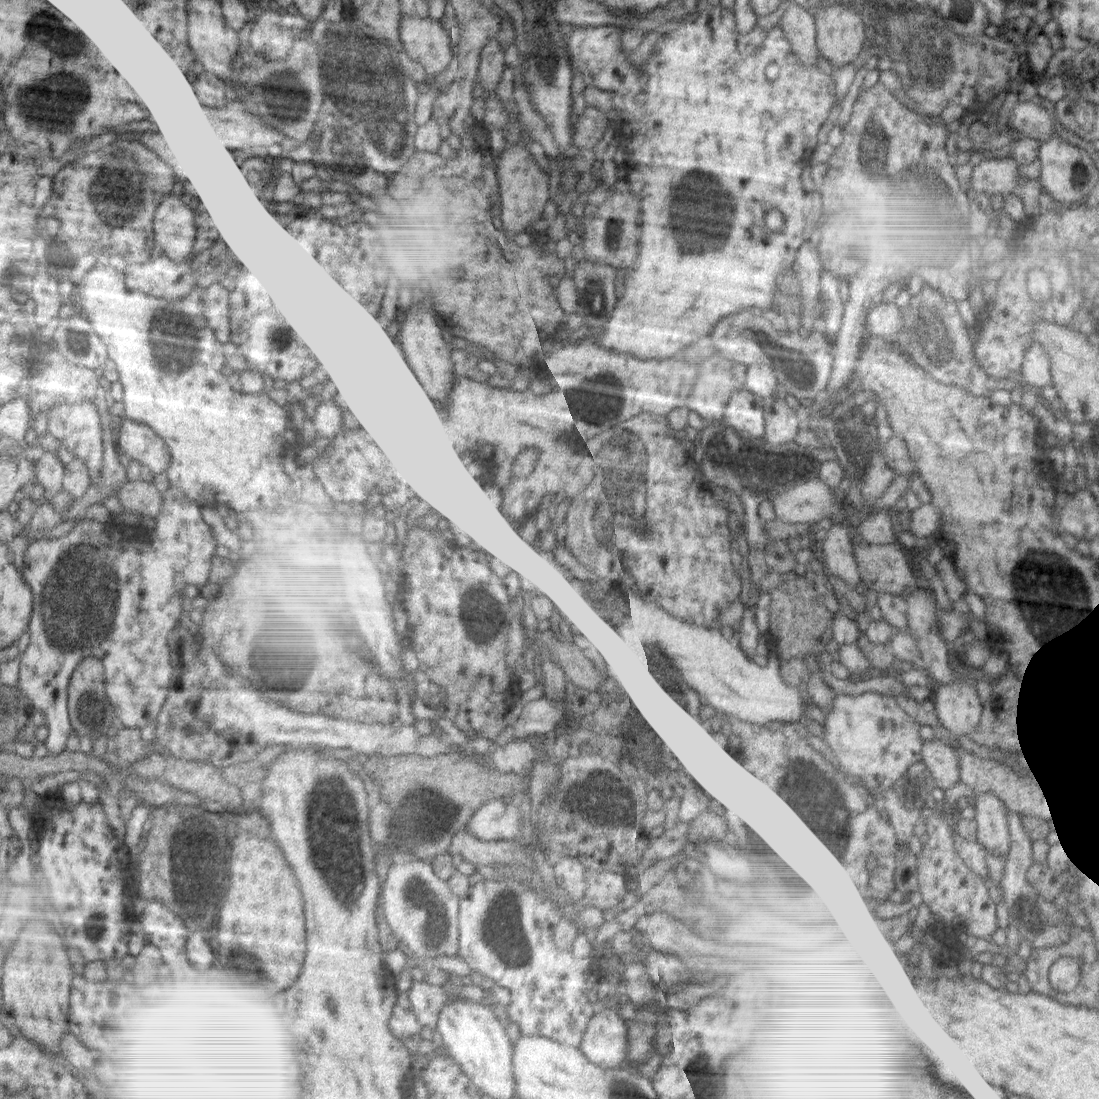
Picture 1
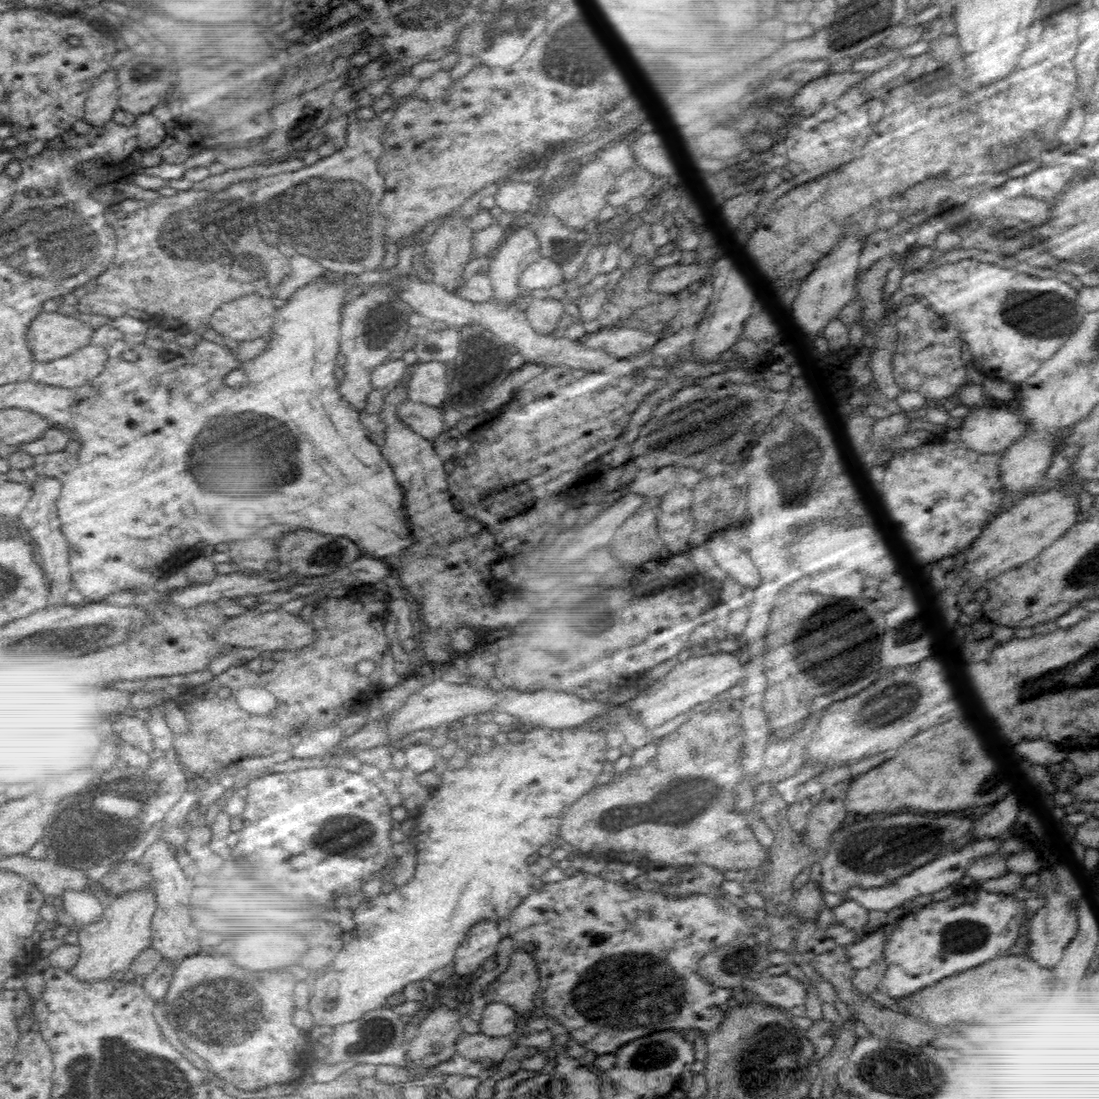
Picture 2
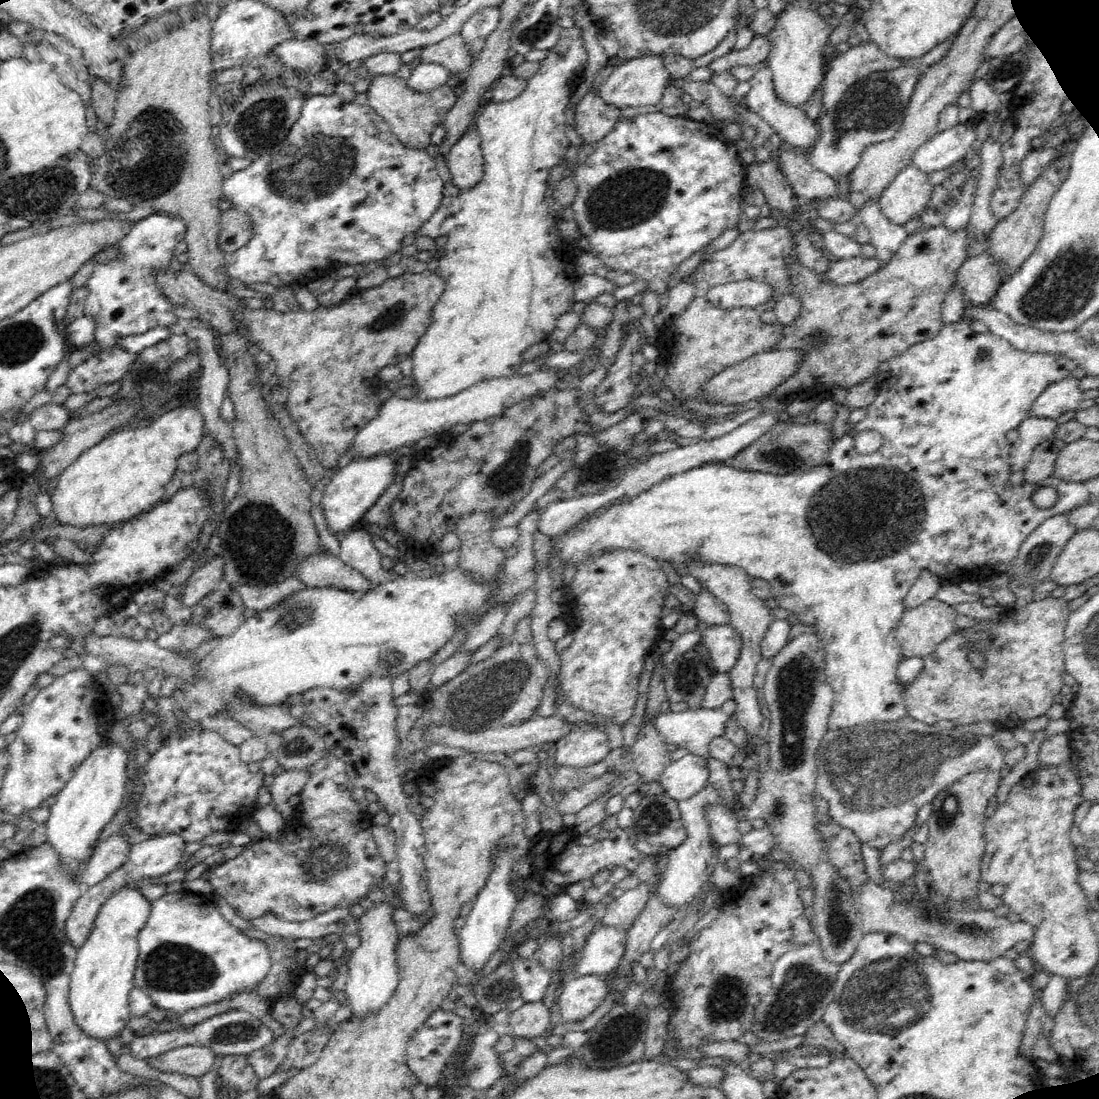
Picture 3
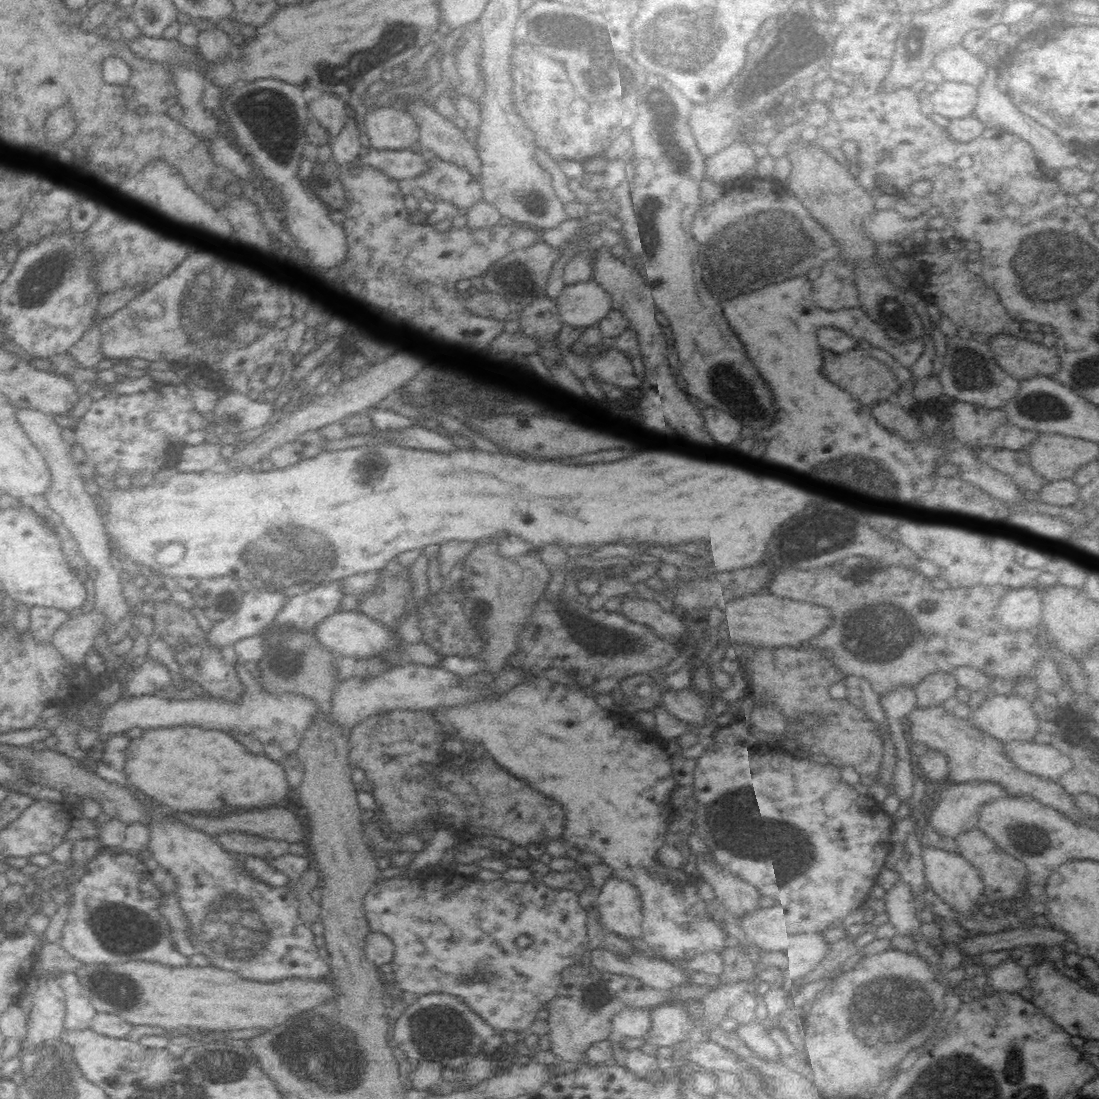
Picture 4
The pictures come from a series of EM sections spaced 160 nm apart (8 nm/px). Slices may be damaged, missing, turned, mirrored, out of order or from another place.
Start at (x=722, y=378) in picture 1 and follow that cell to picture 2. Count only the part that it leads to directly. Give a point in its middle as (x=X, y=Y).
(x=429, y=422)

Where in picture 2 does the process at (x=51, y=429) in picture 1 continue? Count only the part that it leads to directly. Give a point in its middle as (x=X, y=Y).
(x=434, y=1044)

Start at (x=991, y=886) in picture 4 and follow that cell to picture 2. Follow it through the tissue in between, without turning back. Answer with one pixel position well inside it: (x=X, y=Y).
(x=52, y=880)

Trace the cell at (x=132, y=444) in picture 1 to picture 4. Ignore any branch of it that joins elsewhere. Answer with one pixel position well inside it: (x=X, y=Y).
(x=619, y=905)

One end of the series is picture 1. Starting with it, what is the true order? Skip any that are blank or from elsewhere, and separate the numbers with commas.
1, 2, 3, 4

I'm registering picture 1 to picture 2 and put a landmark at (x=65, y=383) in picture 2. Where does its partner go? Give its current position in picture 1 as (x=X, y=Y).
(x=795, y=50)

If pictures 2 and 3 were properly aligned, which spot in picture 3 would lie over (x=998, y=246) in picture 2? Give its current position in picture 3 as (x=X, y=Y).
(x=243, y=1016)

